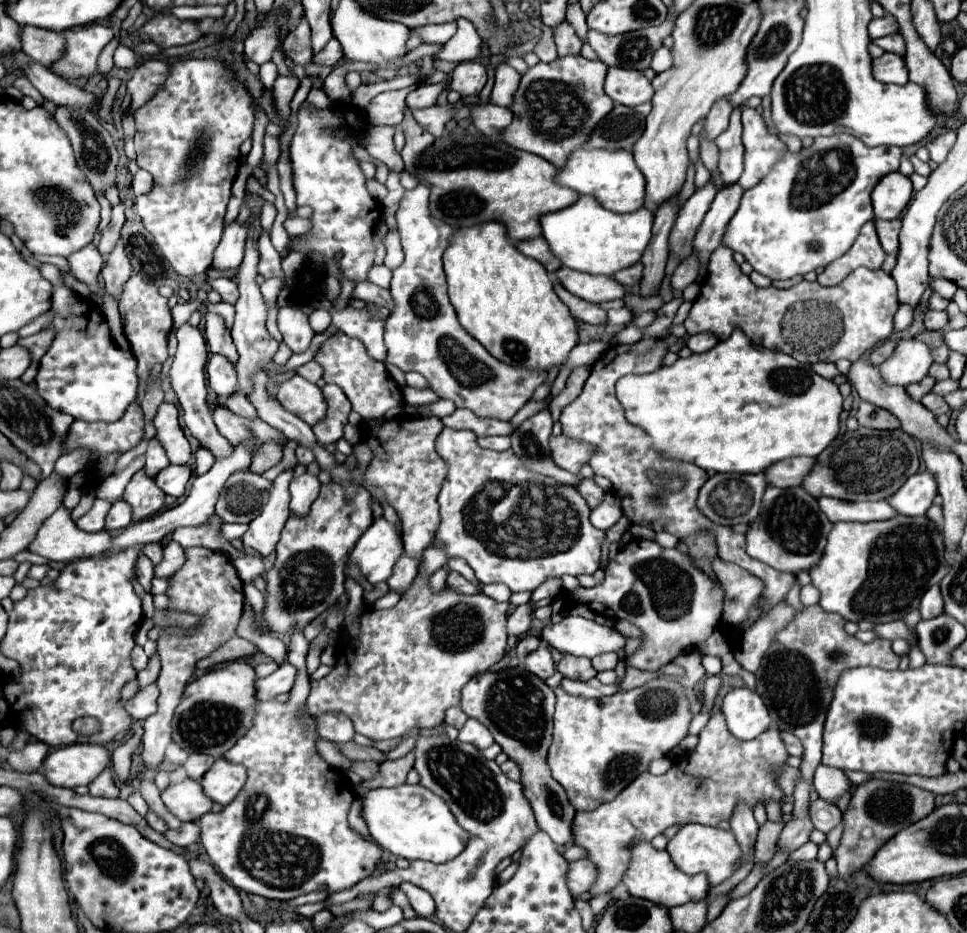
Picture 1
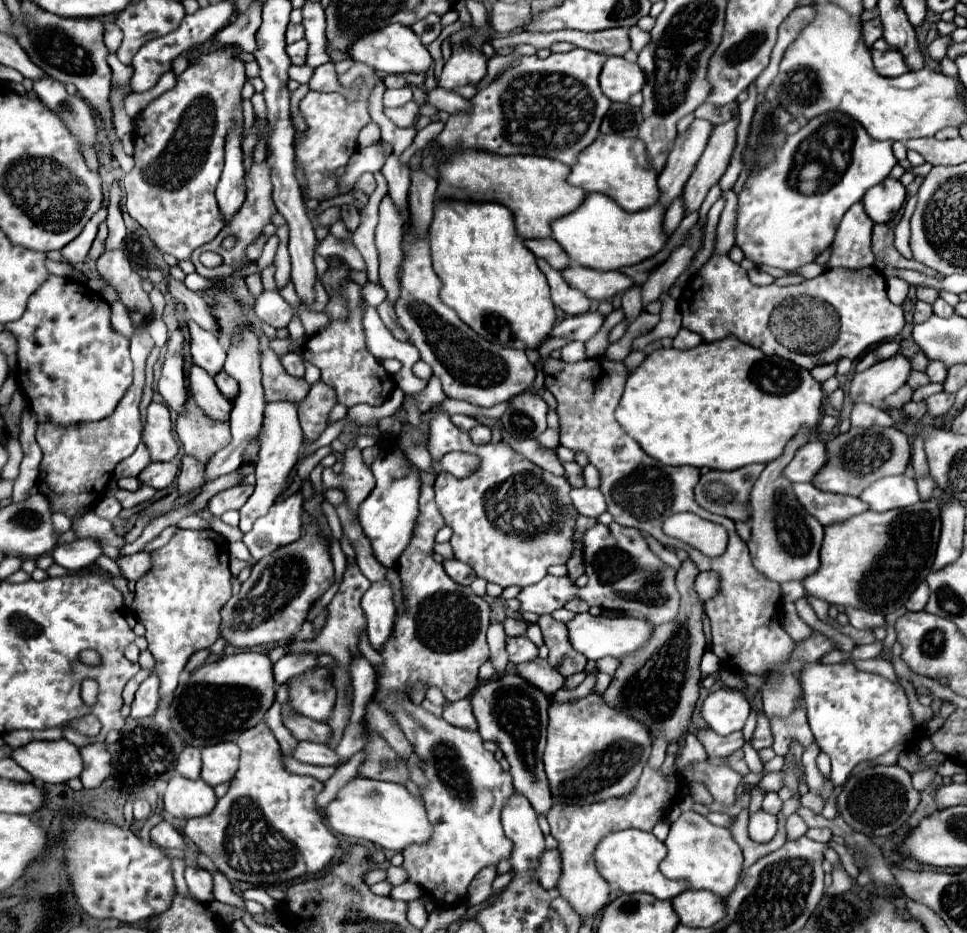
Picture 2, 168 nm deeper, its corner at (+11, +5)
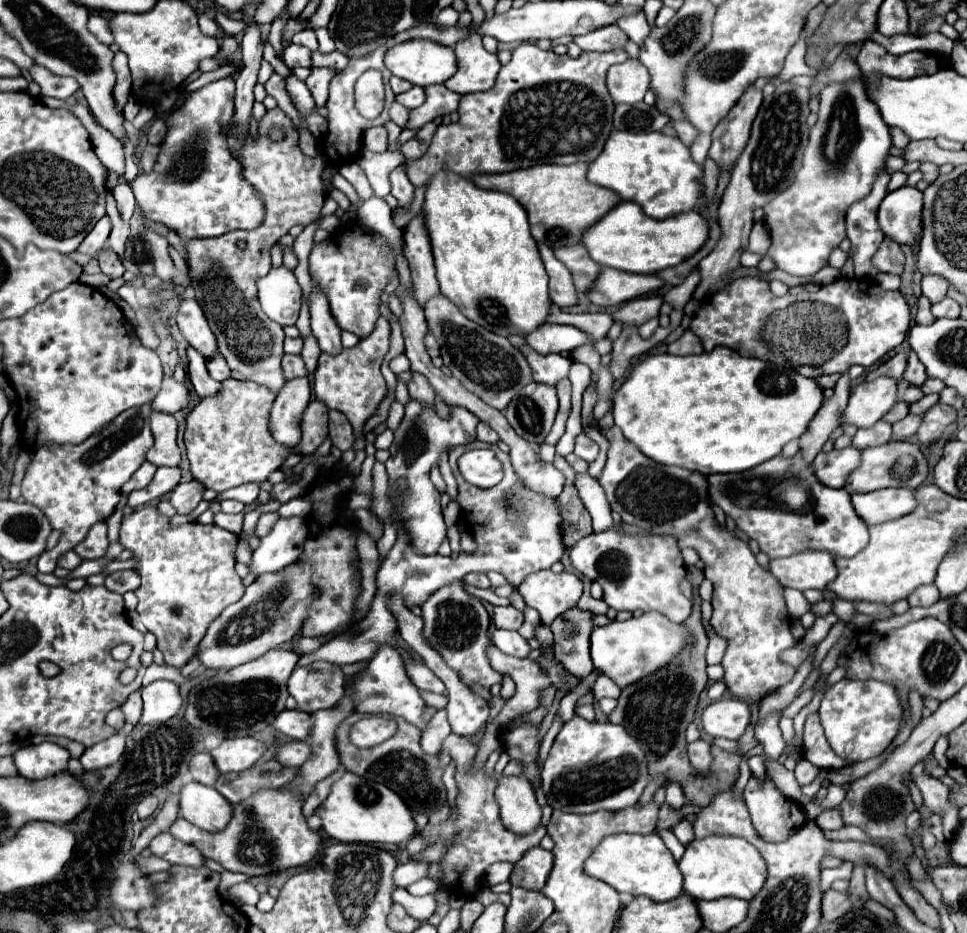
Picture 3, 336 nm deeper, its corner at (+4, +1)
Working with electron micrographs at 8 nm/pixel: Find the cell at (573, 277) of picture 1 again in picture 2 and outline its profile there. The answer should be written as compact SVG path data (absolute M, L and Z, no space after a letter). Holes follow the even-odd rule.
M567 267L561 271L563 279L573 287L583 291L593 301L611 299L619 291L627 291L633 281L629 281L627 275L621 271L595 271L587 267Z

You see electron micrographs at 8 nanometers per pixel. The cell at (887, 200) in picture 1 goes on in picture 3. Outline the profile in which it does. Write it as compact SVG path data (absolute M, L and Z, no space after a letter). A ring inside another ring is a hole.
M916 187L888 193L880 203L878 223L882 233L898 245L916 247L922 237L922 193Z

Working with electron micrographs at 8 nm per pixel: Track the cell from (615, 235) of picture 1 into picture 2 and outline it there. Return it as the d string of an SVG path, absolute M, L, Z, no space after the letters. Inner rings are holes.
M587 193L585 201L573 213L553 221L551 231L553 239L565 247L565 253L573 265L597 271L615 271L655 255L665 245L667 239L663 233L663 213L665 209L661 205L627 213L601 193Z

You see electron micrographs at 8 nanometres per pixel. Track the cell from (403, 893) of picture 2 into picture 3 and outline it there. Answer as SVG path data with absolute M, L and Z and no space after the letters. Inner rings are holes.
M422 879L422 881L416 881L408 887L408 893L412 895L428 895L428 893L434 893L438 889L438 885L432 881L432 879Z

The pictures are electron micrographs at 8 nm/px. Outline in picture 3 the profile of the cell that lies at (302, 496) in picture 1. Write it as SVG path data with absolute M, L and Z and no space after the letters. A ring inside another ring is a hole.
M280 517L272 531L262 537L260 547L252 553L252 559L248 563L250 573L260 577L264 573L276 573L288 563L292 565L300 557L304 541L308 537L308 527L304 523L306 521L302 517Z

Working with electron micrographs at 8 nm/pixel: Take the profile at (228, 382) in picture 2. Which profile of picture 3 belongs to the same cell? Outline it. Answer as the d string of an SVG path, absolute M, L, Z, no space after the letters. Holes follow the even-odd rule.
M214 353L212 357L208 357L208 359L206 359L206 367L208 367L210 377L214 377L216 381L224 381L224 379L230 377L228 365L226 365L224 357L220 357L220 353Z

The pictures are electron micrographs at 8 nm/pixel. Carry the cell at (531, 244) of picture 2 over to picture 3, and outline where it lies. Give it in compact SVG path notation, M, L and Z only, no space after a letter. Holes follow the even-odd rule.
M584 245L562 247L562 249L554 251L554 253L570 269L578 295L580 297L586 295L586 291L592 287L592 281L596 279L596 273L600 273L602 265L596 265L596 261L592 261L588 257L588 251L584 249Z

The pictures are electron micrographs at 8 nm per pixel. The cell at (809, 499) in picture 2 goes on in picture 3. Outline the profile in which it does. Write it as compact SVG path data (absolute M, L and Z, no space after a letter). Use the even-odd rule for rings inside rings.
M796 453L794 457L778 455L766 461L764 465L758 465L756 469L748 469L744 473L708 475L708 499L714 505L718 505L726 513L726 517L730 517L736 523L736 529L740 529L750 539L754 539L760 551L768 555L768 559L790 557L792 553L800 553L808 549L828 551L836 559L854 557L858 551L862 551L868 545L868 527L856 515L850 503L850 493L822 485L814 475L812 463L806 463L802 459L802 453Z

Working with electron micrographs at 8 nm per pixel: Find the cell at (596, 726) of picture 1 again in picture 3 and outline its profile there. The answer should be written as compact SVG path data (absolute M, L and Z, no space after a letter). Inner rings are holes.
M574 715L562 725L554 739L542 771L542 789L552 809L568 807L564 811L570 813L594 813L600 809L618 811L638 801L648 779L646 755L624 727L598 721L590 723Z

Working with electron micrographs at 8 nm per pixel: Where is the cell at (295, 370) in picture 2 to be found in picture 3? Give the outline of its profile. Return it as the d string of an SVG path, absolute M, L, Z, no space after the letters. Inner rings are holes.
M284 355L282 357L282 373L284 373L286 379L308 375L308 371L306 371L304 361L302 361L300 355Z

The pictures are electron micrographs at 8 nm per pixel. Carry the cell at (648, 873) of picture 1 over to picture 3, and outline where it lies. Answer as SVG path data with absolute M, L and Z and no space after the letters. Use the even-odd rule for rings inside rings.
M616 833L608 835L600 841L594 853L584 863L584 873L606 881L618 893L630 895L644 895L652 901L670 901L682 893L682 877L678 863L674 861L672 853L664 845L664 841L656 835L630 835L630 833Z

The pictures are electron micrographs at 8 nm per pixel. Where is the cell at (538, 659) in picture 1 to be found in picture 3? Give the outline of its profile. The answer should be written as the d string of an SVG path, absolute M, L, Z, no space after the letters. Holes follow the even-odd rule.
M496 629L492 633L492 643L506 655L512 657L526 657L530 653L530 645L528 641L516 633L516 631L508 631L508 629Z

